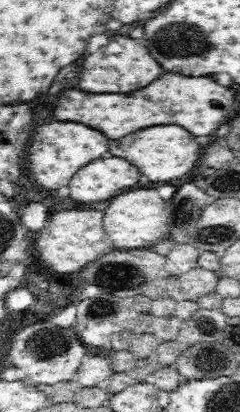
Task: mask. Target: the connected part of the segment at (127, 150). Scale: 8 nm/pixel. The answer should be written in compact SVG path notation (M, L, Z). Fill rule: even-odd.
M163 125L163 127L147 127L135 131L119 141L109 141L109 153L127 159L139 169L141 175L149 177L151 181L171 181L183 177L185 173L189 173L189 169L195 167L201 155L201 147L195 141L195 137L187 133L183 127Z

